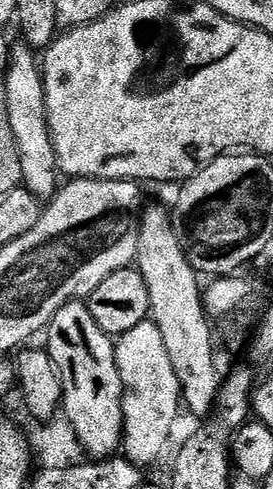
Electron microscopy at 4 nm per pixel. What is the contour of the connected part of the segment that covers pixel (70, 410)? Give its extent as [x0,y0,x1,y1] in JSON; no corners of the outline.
[45,302,122,458]

